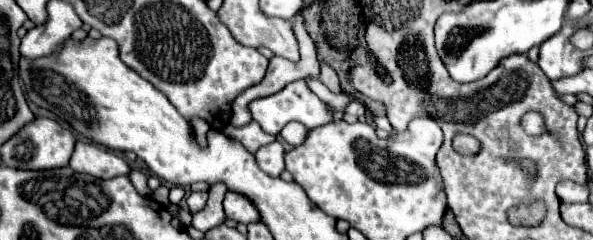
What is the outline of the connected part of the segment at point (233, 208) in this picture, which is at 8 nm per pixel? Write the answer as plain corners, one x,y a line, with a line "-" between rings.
226,192
224,198
224,212
228,218
242,222
242,224
250,224
250,222
258,222
260,214
256,210
256,206
252,206
248,202
248,198
244,198
244,194
236,194
236,192

